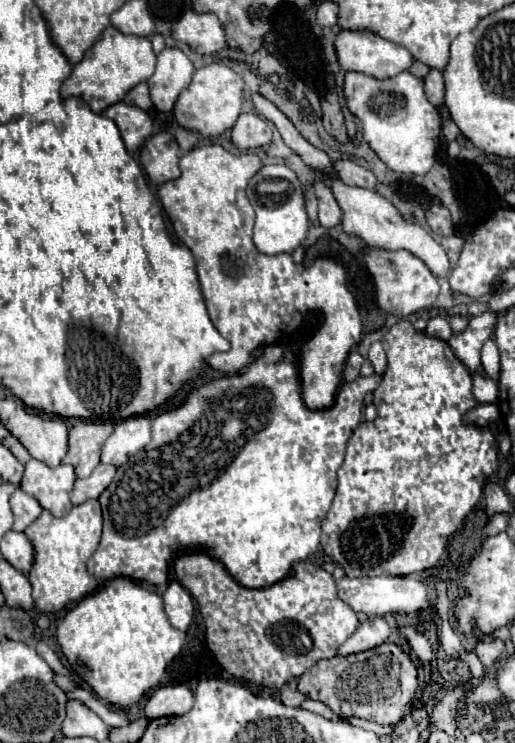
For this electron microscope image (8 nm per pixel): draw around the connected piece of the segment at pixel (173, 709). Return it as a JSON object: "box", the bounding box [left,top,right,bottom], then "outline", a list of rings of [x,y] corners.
{"box":[144,686,194,720],"outline":[[[164,686],[158,688],[146,702],[144,714],[148,720],[160,716],[180,716],[188,712],[194,704],[194,694],[188,686]]]}

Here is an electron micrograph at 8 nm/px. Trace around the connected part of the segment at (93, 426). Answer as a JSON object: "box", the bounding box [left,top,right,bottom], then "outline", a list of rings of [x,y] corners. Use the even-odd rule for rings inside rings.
{"box":[64,420,112,478],"outline":[[[72,420],[68,430],[68,454],[64,458],[66,464],[72,464],[78,478],[86,478],[100,464],[100,448],[104,440],[112,434],[110,422],[88,422],[88,420]]]}

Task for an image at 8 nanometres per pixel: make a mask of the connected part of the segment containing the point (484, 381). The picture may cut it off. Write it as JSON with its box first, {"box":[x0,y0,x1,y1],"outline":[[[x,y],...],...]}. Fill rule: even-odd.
{"box":[472,372,498,404],"outline":[[[474,372],[472,374],[472,382],[474,382],[472,394],[474,394],[474,400],[478,404],[496,402],[496,398],[498,398],[498,384],[492,378],[488,378],[488,376],[480,374],[480,372]]]}

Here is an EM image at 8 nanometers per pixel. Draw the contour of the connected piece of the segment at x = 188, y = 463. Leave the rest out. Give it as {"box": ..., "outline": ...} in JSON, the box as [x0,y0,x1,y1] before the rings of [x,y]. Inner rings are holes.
{"box":[88,358,382,594],"outline":[[[258,358],[242,374],[218,378],[218,380],[214,380],[210,384],[204,384],[202,388],[190,392],[186,402],[180,408],[162,412],[162,414],[158,414],[154,418],[154,422],[152,422],[152,440],[136,456],[132,456],[132,460],[128,460],[124,466],[118,468],[112,484],[100,494],[98,500],[100,500],[102,516],[104,516],[104,520],[102,520],[102,540],[98,544],[98,550],[88,560],[88,572],[100,582],[112,580],[116,576],[124,576],[124,578],[130,578],[130,580],[140,580],[140,582],[156,586],[156,594],[162,594],[164,588],[166,588],[166,582],[168,582],[168,564],[172,562],[172,556],[178,556],[180,552],[186,552],[186,550],[192,550],[192,548],[198,548],[198,550],[204,550],[208,556],[220,560],[228,568],[232,578],[238,584],[246,586],[246,588],[266,588],[266,586],[272,586],[274,582],[282,580],[284,576],[288,576],[288,572],[292,570],[292,566],[296,562],[306,560],[320,546],[320,532],[322,532],[320,526],[322,526],[322,520],[328,514],[328,510],[332,506],[332,500],[334,500],[334,494],[336,494],[336,486],[338,486],[336,472],[342,466],[342,462],[344,462],[346,442],[348,442],[350,434],[356,430],[356,426],[360,424],[362,408],[364,408],[362,406],[364,396],[370,390],[374,390],[380,384],[380,380],[382,378],[378,374],[372,374],[368,378],[360,376],[354,382],[344,382],[340,386],[340,392],[336,394],[336,400],[334,400],[332,408],[308,410],[306,404],[302,402],[296,364],[290,364],[290,362],[266,362],[264,358]],[[216,412],[220,412],[222,416],[240,416],[246,422],[244,434],[240,438],[236,438],[236,440],[224,442],[222,428],[216,426]]]}

